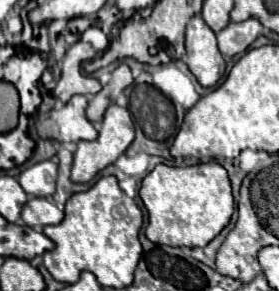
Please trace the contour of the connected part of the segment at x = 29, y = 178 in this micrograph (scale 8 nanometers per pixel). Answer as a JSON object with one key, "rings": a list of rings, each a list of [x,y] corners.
{"rings":[[[47,159],[27,167],[19,175],[19,185],[27,195],[51,197],[55,193],[55,179],[57,179],[57,163]]]}

